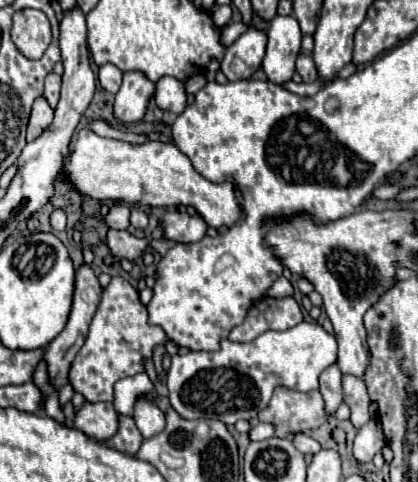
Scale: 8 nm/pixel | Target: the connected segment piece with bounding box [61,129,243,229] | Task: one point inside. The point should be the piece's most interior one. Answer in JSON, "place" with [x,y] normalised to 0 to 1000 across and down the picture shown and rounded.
{"place":[371,361]}

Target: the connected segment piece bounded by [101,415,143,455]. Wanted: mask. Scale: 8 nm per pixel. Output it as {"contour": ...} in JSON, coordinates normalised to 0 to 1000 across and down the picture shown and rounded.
{"contour":[[[285,861],[285,890],[280,890],[280,898],[266,911],[242,915],[242,919],[256,923],[256,927],[270,927],[270,932],[285,932],[294,940],[323,944],[333,936],[337,919],[342,919],[342,907],[337,907],[337,898],[323,886],[318,865]]]}

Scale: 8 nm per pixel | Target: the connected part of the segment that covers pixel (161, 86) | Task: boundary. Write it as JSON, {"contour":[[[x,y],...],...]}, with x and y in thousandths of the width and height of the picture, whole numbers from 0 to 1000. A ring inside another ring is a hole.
{"contour":[[[404,156],[385,160],[376,168],[376,189],[371,189],[371,210],[390,230],[414,230],[433,234],[447,222],[447,189],[443,172],[428,164],[414,164]]]}

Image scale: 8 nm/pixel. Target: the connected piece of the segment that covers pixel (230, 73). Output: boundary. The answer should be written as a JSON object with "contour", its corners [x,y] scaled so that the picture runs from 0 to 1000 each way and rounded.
{"contour":[[[596,52],[591,64],[538,106],[529,147],[548,168],[596,164],[629,127],[639,93],[639,68]]]}

